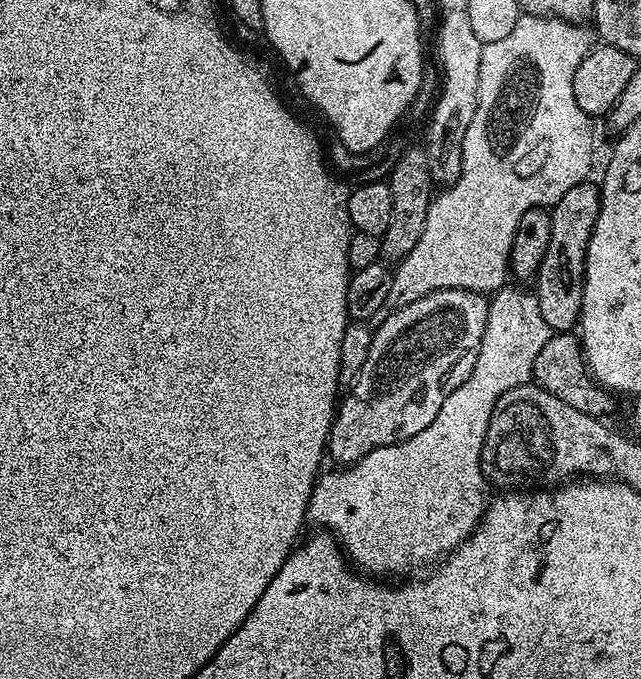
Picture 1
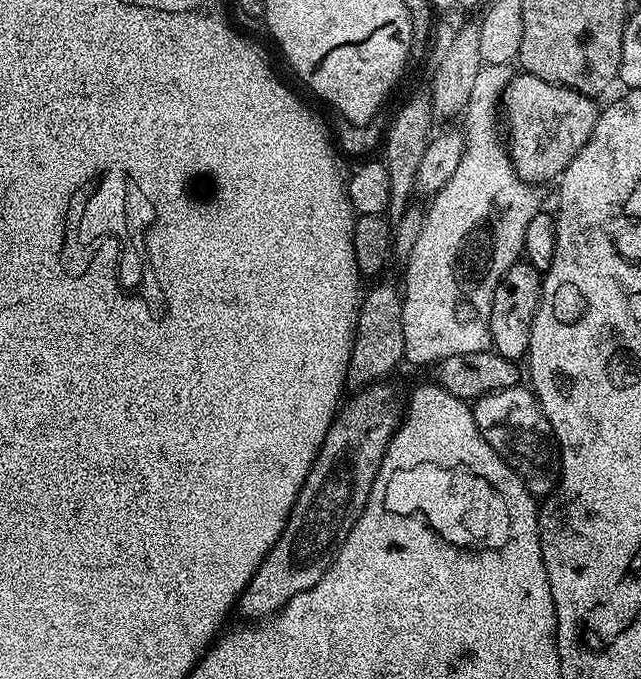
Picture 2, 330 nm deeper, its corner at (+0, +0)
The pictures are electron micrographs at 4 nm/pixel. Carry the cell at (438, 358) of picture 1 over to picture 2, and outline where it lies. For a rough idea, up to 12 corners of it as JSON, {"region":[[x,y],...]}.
{"region":[[387,383],[337,411],[238,601],[274,615],[326,574],[402,423]]}

